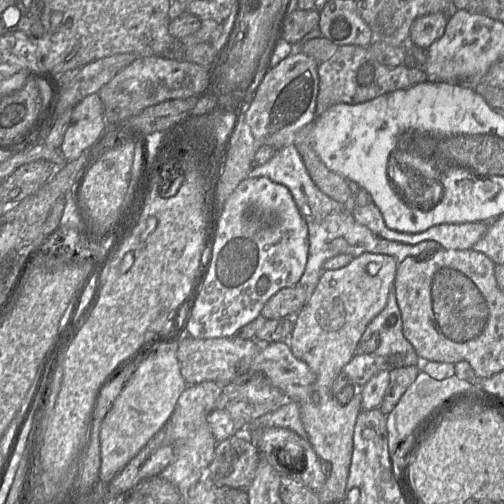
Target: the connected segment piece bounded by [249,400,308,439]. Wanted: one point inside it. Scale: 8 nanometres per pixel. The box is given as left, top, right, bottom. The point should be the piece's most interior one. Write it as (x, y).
(287, 416)

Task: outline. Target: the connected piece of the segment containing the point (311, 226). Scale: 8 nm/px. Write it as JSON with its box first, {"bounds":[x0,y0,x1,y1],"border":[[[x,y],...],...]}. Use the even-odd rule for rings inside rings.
{"bounds":[249,145,443,301],"border":[[[293,145],[283,147],[265,164],[254,166],[249,177],[265,177],[274,183],[289,189],[297,208],[308,227],[309,255],[306,269],[299,285],[306,293],[306,301],[313,294],[323,273],[324,264],[330,258],[339,254],[350,254],[353,258],[365,252],[385,254],[395,258],[398,262],[407,257],[416,257],[426,250],[443,248],[438,242],[425,240],[417,244],[405,244],[387,240],[373,233],[368,227],[358,223],[345,205],[324,194],[310,177],[305,164]]]}

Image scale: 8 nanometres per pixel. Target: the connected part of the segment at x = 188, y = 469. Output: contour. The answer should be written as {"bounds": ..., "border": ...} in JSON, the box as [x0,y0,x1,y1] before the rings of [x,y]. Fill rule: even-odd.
{"bounds":[157,381,222,492],"border":[[[214,381],[188,385],[182,393],[175,409],[166,424],[176,441],[175,453],[171,463],[157,476],[161,476],[180,492],[187,492],[193,485],[207,476],[207,469],[215,457],[217,441],[211,431],[207,418],[214,409],[222,392],[222,385]]]}

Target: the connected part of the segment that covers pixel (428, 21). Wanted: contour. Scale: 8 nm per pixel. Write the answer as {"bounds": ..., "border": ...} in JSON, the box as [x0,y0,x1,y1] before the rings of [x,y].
{"bounds":[408,12,449,49],"border":[[[437,12],[416,19],[408,36],[408,43],[427,49],[442,37],[449,19],[449,12]]]}

